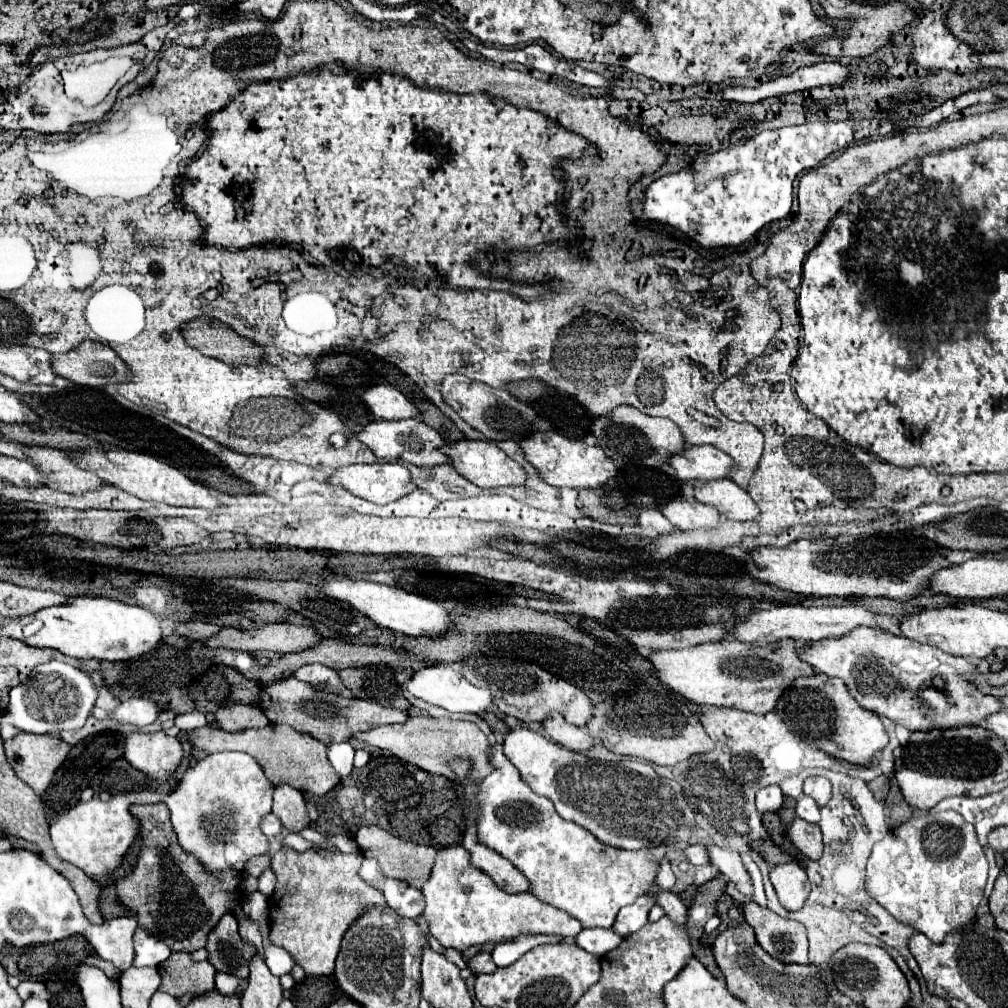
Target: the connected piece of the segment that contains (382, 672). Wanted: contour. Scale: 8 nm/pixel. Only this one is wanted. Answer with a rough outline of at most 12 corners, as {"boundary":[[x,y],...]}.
{"boundary":[[388,666],[340,670],[360,700],[406,712],[394,670]]}

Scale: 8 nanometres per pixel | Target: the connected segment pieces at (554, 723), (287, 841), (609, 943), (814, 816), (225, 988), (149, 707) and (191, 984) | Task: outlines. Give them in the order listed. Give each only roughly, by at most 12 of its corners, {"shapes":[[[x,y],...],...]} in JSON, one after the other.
{"shapes":[[[552,712],[542,728],[556,744],[576,752],[594,742],[588,728]],[[288,834],[284,846],[296,852],[310,850],[314,844],[300,834]],[[584,928],[576,944],[598,958],[622,942],[612,928]],[[800,796],[796,814],[806,822],[820,822],[820,806]],[[220,972],[220,992],[242,990],[240,978]],[[132,698],[112,712],[118,722],[152,724],[162,708],[154,700]],[[174,952],[158,966],[176,998],[214,990],[214,966]]]}

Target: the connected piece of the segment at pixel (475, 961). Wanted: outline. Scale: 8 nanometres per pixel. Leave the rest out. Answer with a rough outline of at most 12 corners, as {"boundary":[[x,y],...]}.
{"boundary":[[486,952],[474,954],[466,964],[474,974],[492,972],[496,964]]}

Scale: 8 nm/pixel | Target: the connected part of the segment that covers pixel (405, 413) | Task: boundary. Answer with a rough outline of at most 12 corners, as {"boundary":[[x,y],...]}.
{"boundary":[[370,386],[362,400],[382,420],[418,416],[394,386]]}

